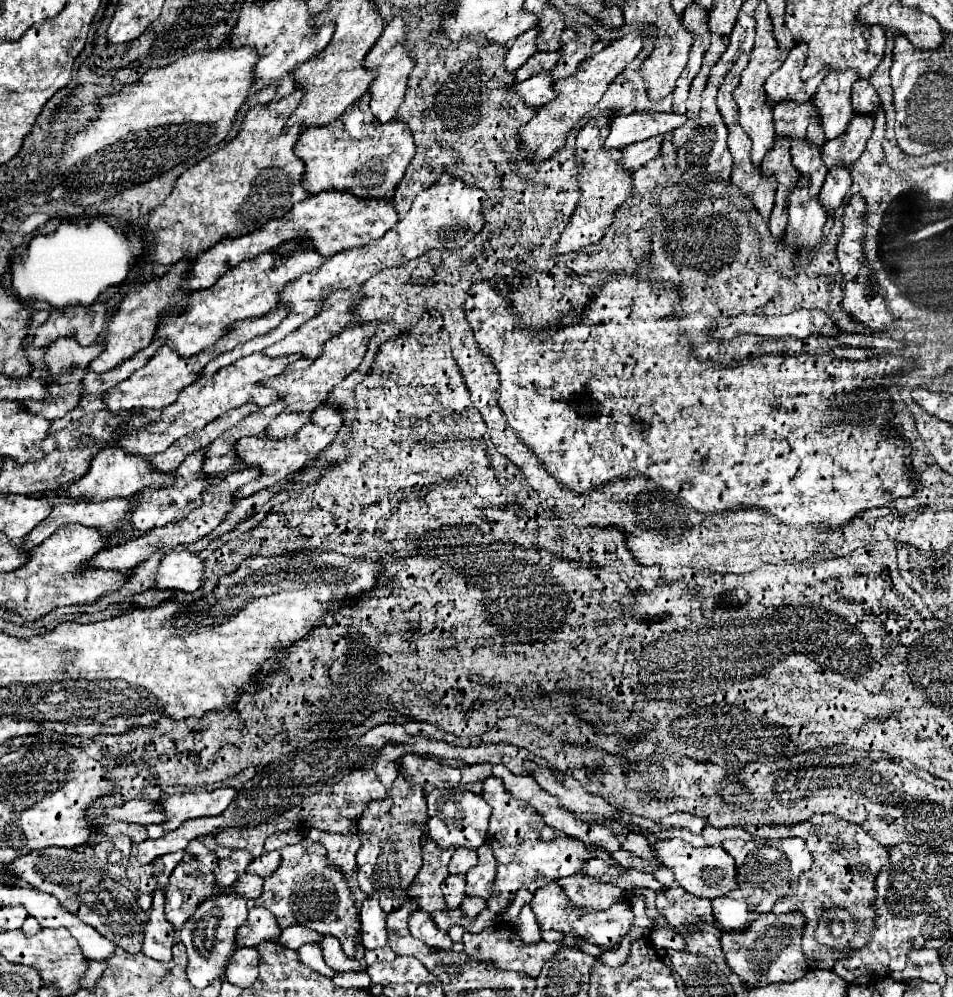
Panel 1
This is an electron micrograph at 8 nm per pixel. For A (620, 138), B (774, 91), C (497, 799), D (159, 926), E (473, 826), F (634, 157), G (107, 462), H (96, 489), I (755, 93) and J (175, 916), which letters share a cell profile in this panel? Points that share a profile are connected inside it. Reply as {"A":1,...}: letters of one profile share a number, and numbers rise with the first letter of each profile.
{"A":1,"B":2,"C":3,"D":4,"E":5,"F":6,"G":7,"H":7,"I":8,"J":9}

